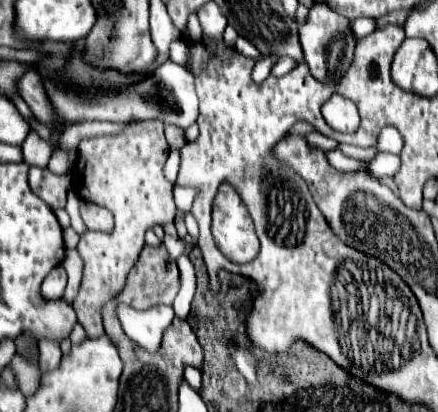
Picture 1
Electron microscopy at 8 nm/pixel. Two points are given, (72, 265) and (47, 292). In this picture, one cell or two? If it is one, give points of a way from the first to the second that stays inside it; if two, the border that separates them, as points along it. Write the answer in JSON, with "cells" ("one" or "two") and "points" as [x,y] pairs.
{"cells":"two","points":[[61,264],[63,265],[63,268],[65,268],[68,276],[68,282],[63,293],[63,298]]}

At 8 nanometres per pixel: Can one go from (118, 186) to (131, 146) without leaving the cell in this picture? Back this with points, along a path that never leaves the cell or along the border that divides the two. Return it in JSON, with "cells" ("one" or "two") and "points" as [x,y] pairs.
{"cells":"one","points":[[128,167]]}

